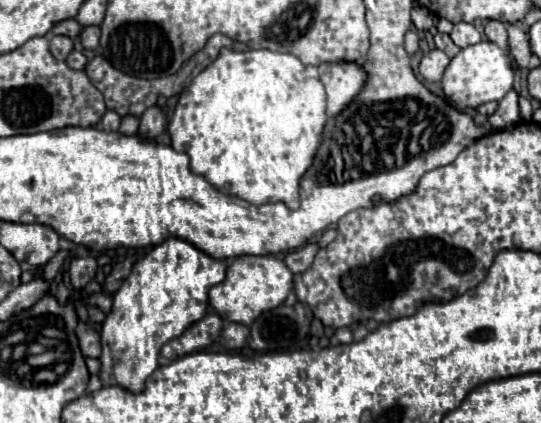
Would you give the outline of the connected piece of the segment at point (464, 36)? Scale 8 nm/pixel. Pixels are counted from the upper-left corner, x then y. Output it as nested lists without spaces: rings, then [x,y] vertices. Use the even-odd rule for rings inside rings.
[[[460,22],[454,26],[454,30],[450,32],[450,38],[454,40],[456,46],[464,48],[464,46],[470,46],[470,44],[476,44],[482,40],[482,34],[472,26],[472,24],[466,24],[466,22]]]

